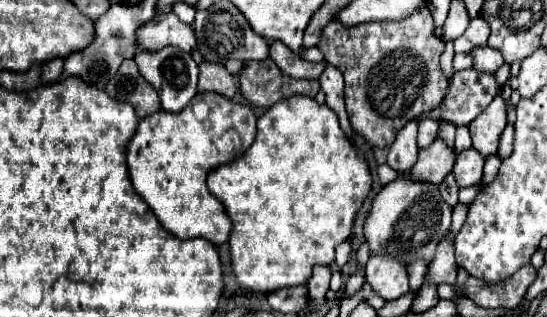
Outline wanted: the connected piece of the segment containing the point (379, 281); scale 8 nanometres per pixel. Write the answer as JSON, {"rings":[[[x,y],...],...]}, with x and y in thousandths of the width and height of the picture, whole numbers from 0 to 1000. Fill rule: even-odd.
{"rings":[[[676,814],[669,833],[669,890],[702,946],[724,946],[746,921],[742,839],[731,826],[709,826],[709,814]]]}

